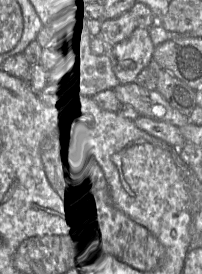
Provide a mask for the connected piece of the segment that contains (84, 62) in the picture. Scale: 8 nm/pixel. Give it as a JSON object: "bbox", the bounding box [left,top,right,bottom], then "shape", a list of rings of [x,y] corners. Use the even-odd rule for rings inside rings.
{"bbox":[68,31,120,98],"shape":[[[86,31],[78,38],[76,46],[79,46],[79,57],[68,69],[71,91],[89,98],[120,85],[108,54],[98,56],[91,53],[93,40],[91,31]]]}

